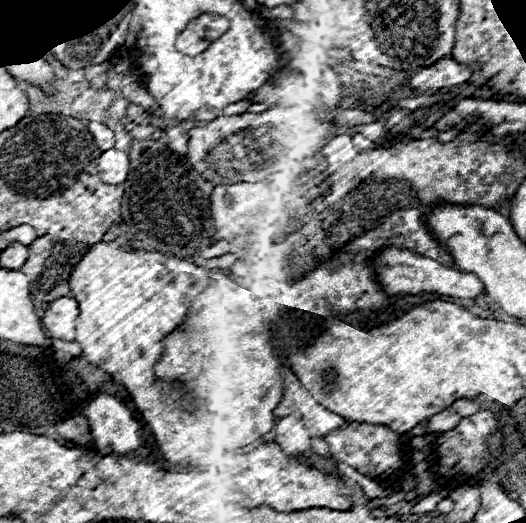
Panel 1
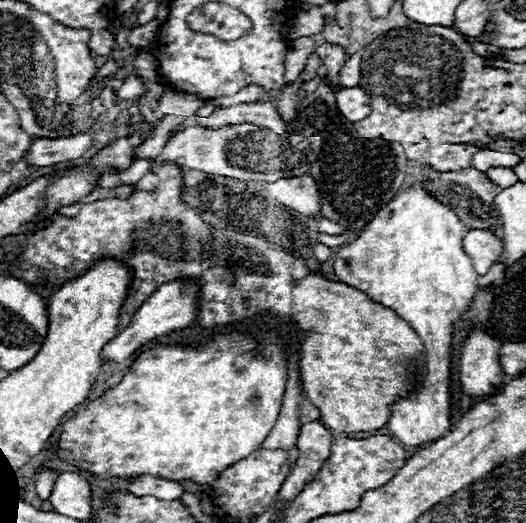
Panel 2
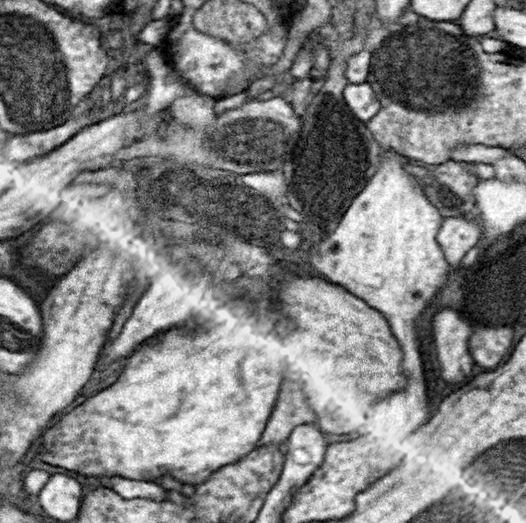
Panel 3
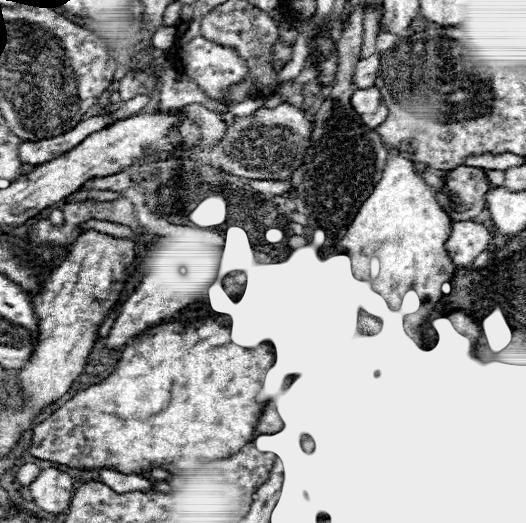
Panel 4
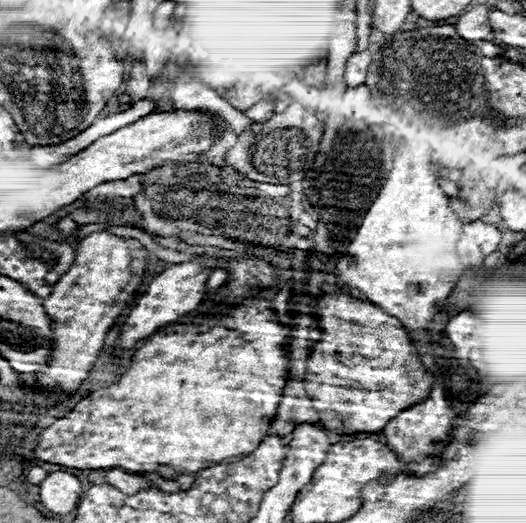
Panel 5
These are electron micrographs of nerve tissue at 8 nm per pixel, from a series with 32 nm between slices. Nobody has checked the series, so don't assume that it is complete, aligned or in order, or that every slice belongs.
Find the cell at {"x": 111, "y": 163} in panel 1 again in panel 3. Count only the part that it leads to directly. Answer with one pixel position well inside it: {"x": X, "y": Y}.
{"x": 363, "y": 103}

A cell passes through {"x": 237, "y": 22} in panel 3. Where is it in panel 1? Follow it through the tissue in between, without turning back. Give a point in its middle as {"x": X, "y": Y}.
{"x": 202, "y": 31}

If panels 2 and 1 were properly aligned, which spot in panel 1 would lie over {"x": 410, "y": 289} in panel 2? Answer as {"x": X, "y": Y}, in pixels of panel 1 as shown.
{"x": 142, "y": 322}

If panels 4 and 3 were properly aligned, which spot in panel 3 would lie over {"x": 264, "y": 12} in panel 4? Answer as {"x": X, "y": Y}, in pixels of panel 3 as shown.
{"x": 255, "y": 6}

